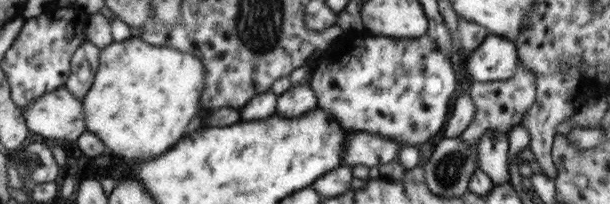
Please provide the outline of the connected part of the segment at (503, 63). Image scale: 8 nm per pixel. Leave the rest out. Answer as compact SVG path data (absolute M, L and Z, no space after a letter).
M490 33L477 49L465 55L464 63L477 82L513 78L519 63L516 43Z

